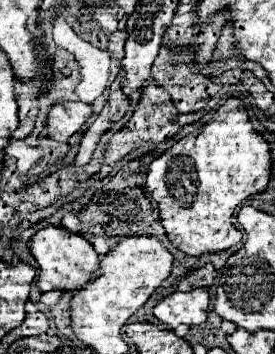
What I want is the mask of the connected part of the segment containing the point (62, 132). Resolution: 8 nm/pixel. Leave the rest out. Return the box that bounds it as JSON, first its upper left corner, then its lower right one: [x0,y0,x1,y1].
[46,102,92,142]

